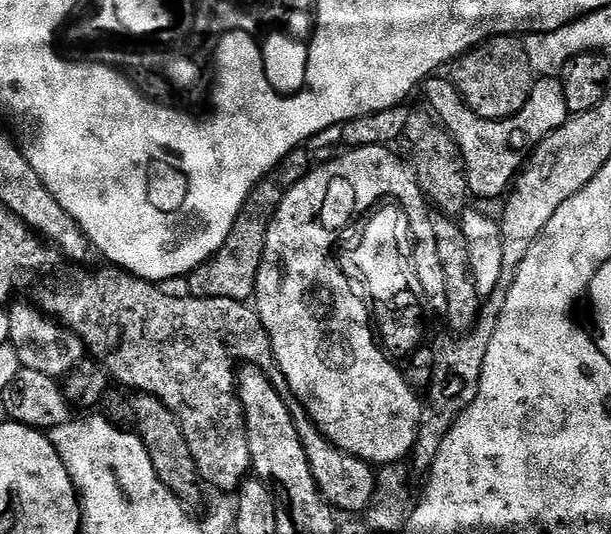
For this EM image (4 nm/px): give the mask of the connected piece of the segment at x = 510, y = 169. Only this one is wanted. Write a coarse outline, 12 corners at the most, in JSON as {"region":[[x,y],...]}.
{"region":[[534,78],[509,119],[480,119],[453,82],[423,84],[470,192],[500,200],[569,120],[565,84]]}

